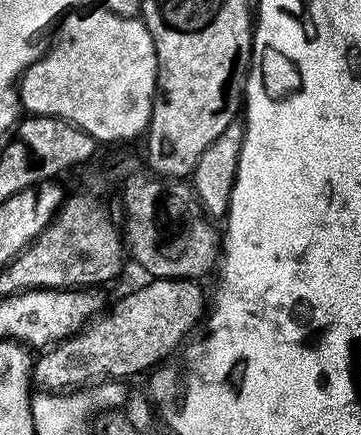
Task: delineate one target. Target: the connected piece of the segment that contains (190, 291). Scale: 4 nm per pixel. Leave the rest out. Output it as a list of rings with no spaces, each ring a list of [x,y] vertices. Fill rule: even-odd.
[[[160,277],[145,286],[125,295],[117,301],[109,315],[102,315],[92,321],[83,332],[72,336],[52,349],[44,351],[34,361],[32,381],[43,392],[52,395],[66,395],[103,383],[119,382],[125,377],[137,374],[151,366],[156,367],[163,358],[173,353],[188,339],[187,334],[202,323],[207,312],[207,294],[200,283],[191,280],[171,280]]]

